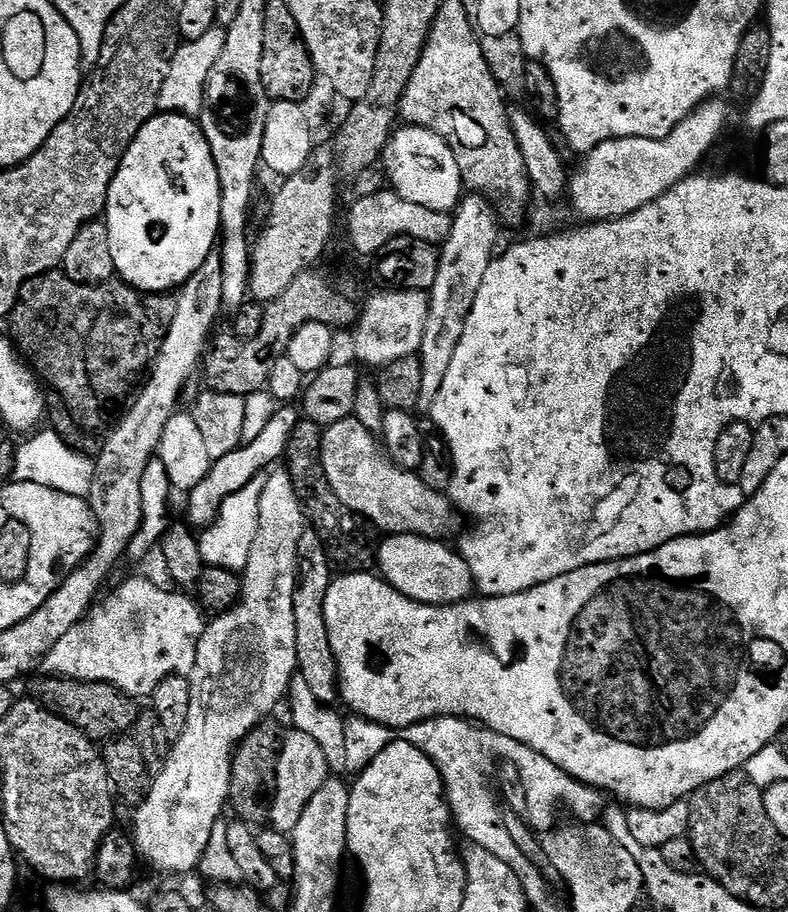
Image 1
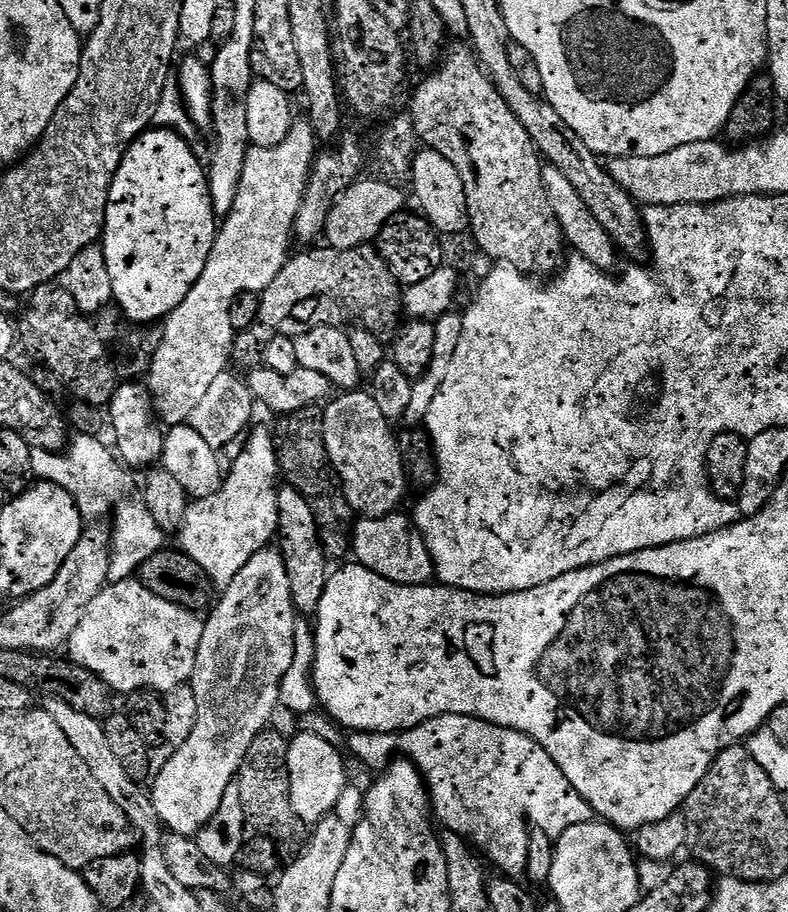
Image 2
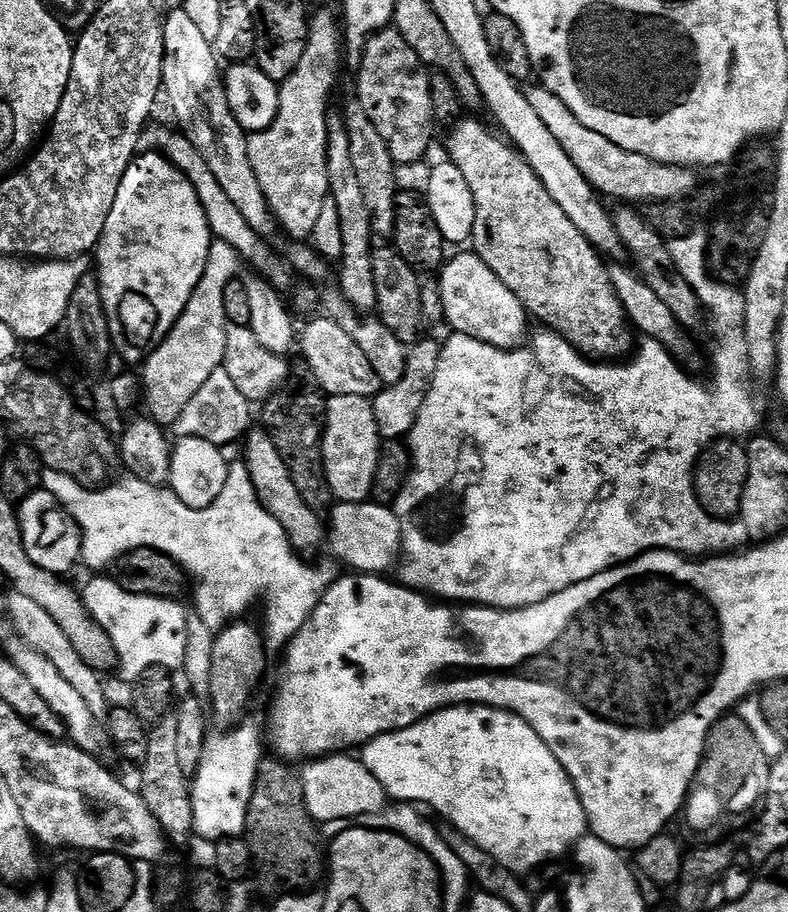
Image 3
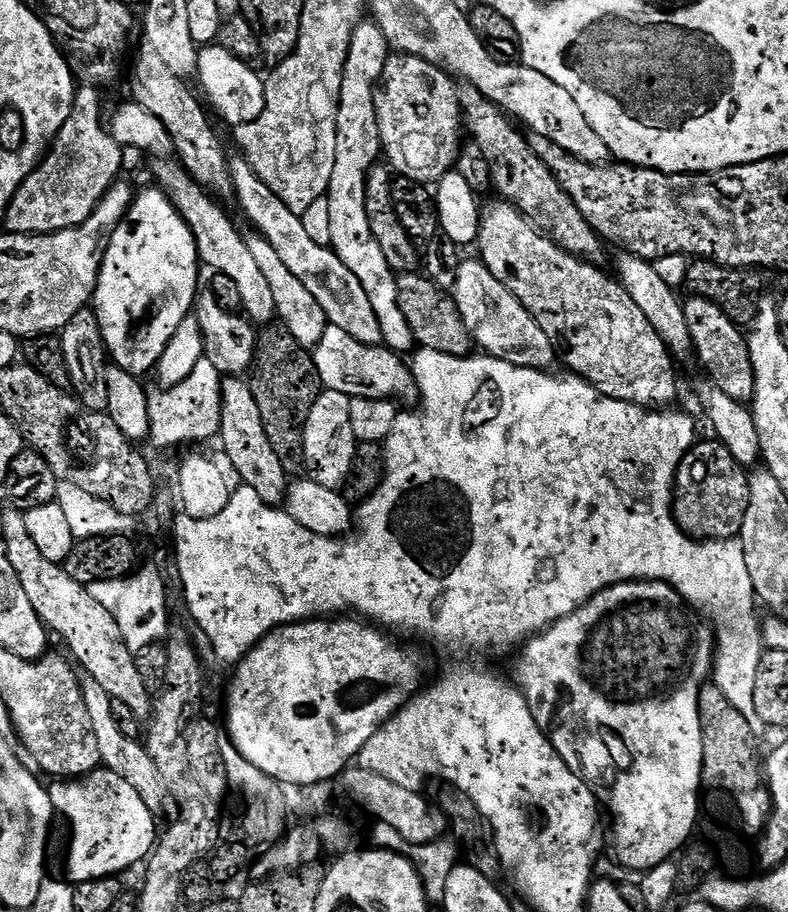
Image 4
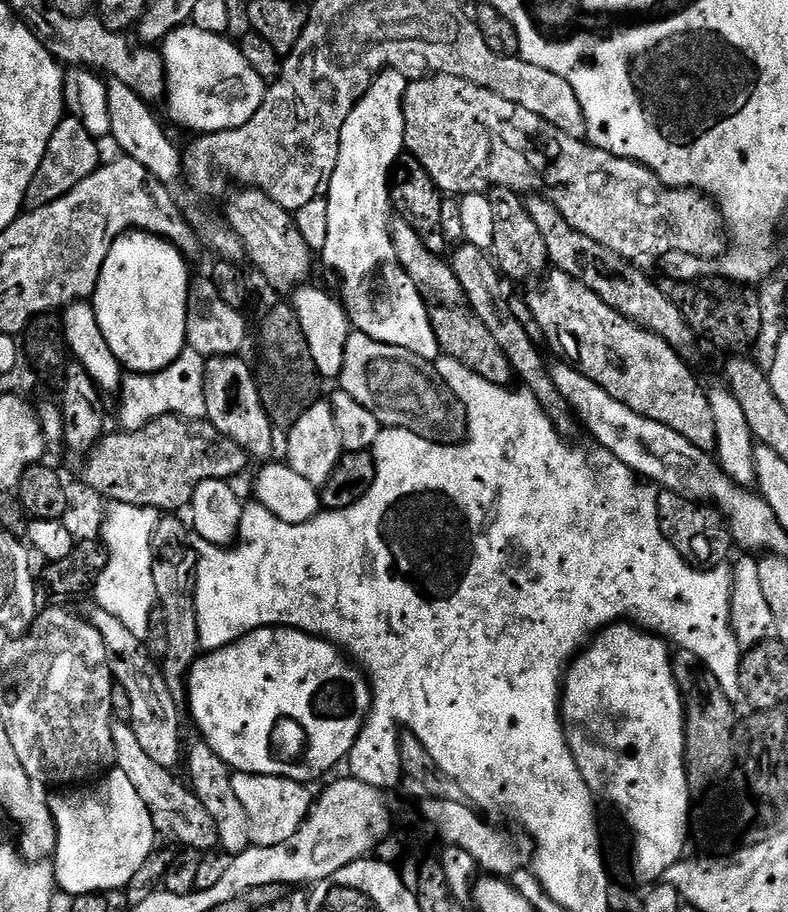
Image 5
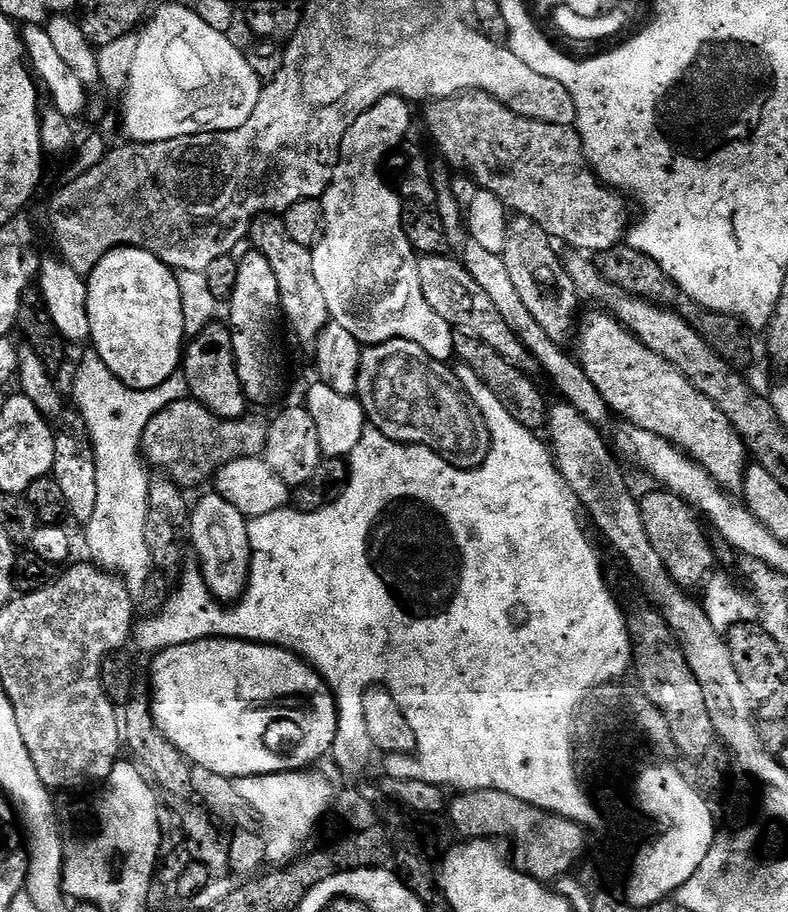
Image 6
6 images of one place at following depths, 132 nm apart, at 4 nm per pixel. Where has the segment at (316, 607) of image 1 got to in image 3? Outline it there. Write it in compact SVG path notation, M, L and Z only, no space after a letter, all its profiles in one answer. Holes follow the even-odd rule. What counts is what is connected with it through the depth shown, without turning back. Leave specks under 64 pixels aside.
M249 431L243 441L243 463L248 466L250 482L262 502L262 506L282 526L292 547L301 554L308 554L326 540L326 524L320 521L321 513L317 509L306 506L306 498L294 486L294 478L290 478L290 470L286 470L286 462L282 462L282 454L278 454L278 446L269 438L267 431Z

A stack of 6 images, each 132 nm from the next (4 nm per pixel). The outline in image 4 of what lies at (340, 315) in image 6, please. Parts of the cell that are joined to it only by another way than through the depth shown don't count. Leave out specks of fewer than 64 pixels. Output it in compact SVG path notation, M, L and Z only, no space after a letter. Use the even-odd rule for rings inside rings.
M379 23L361 24L348 51L348 65L344 67L338 110L338 150L326 199L330 202L332 251L354 273L358 282L362 282L362 290L366 290L366 298L370 298L374 314L378 314L384 344L397 354L405 354L417 347L416 338L410 330L410 322L406 322L406 314L402 314L400 291L396 285L397 273L392 271L390 262L386 262L378 241L374 239L366 210L368 174L377 167L379 160L376 159L382 156L380 126L376 121L376 97L389 59L390 45L383 27Z

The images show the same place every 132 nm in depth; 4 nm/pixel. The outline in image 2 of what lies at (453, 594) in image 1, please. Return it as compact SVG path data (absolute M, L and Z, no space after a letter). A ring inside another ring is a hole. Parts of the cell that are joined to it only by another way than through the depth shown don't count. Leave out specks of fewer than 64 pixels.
M401 514L360 518L352 534L352 552L363 568L395 584L427 584L433 579L432 555L415 523Z

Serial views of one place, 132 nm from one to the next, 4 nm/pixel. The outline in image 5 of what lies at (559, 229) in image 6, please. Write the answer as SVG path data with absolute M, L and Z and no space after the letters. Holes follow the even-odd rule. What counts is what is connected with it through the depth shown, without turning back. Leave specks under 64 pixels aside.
M429 74L413 79L404 95L404 146L407 155L418 158L441 193L463 198L471 192L487 193L496 187L508 187L519 194L544 196L586 238L602 242L606 250L614 250L624 260L640 262L643 256L663 258L671 252L715 261L730 247L724 215L711 196L696 188L671 188L646 165L627 160L606 150L560 132L558 126L546 122L538 114L530 114L526 106L518 106L482 86L460 76Z

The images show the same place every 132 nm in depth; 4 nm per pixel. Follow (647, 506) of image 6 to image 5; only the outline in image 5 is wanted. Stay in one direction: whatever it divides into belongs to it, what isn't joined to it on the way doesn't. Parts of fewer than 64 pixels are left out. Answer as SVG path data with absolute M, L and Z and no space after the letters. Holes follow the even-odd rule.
M660 492L658 502L660 511L660 528L664 537L682 554L682 558L694 568L714 568L725 563L724 560L734 549L732 532L728 529L728 522L714 507L703 502L688 499L687 495L679 492Z

